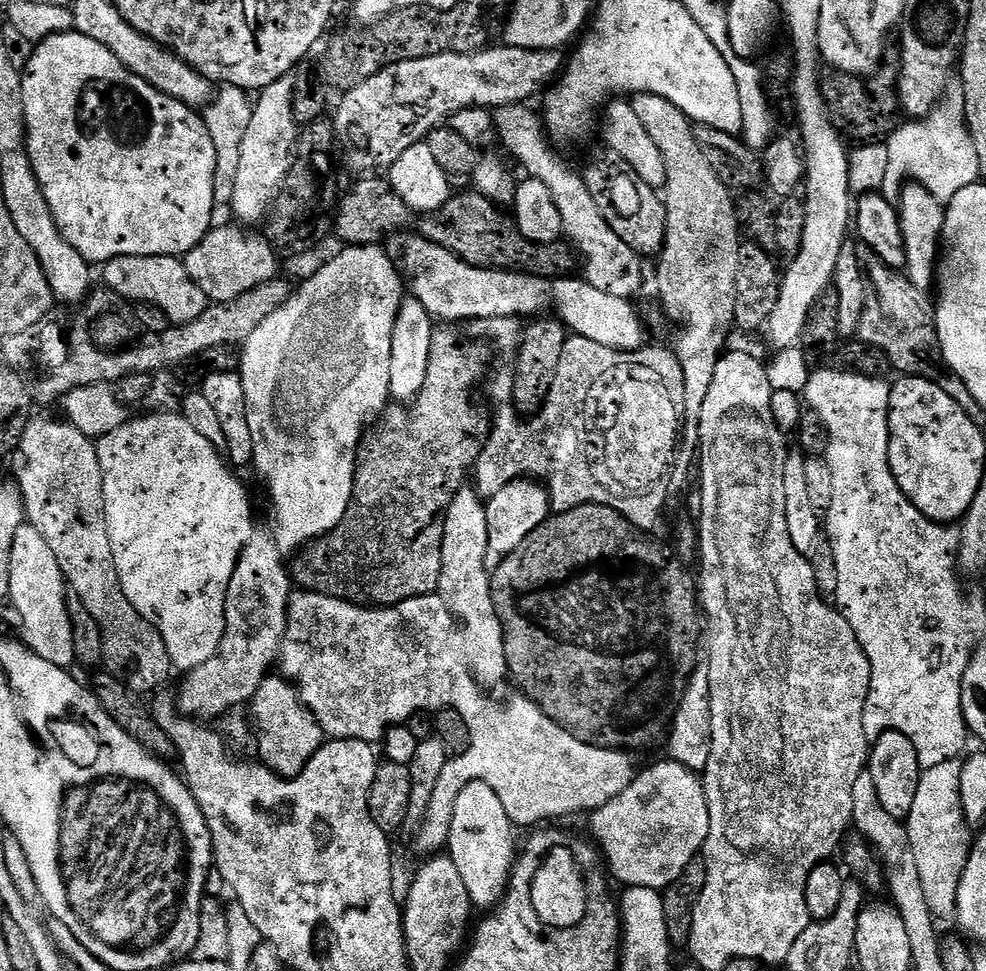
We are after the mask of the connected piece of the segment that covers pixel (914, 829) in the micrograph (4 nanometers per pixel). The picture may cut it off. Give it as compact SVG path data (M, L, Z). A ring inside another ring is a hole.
M959 759L942 762L942 766L923 769L918 782L918 798L906 821L908 837L918 858L918 874L926 890L926 902L937 918L952 916L956 911L958 886L970 851L970 825L964 818L960 801L963 763Z

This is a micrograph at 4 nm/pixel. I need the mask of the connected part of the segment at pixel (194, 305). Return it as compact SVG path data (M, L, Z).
M119 256L117 260L109 260L107 264L103 265L102 272L104 272L103 283L111 288L117 297L128 302L156 304L162 310L166 310L169 321L173 325L197 320L210 303L204 291L190 278L183 259L175 256Z

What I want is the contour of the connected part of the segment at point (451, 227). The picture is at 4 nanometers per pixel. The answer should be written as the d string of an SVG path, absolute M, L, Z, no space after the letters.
M469 190L469 192L457 191L438 210L423 213L419 217L419 235L450 250L456 256L466 262L470 262L479 268L506 268L509 272L525 272L528 276L543 276L545 278L564 278L575 273L578 268L578 256L571 243L563 239L555 240L552 244L535 244L518 230L515 219L511 215L504 213L505 209L496 204L490 198L486 198L482 193Z

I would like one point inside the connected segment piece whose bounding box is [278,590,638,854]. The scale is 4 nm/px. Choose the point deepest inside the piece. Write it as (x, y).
(361, 670)

